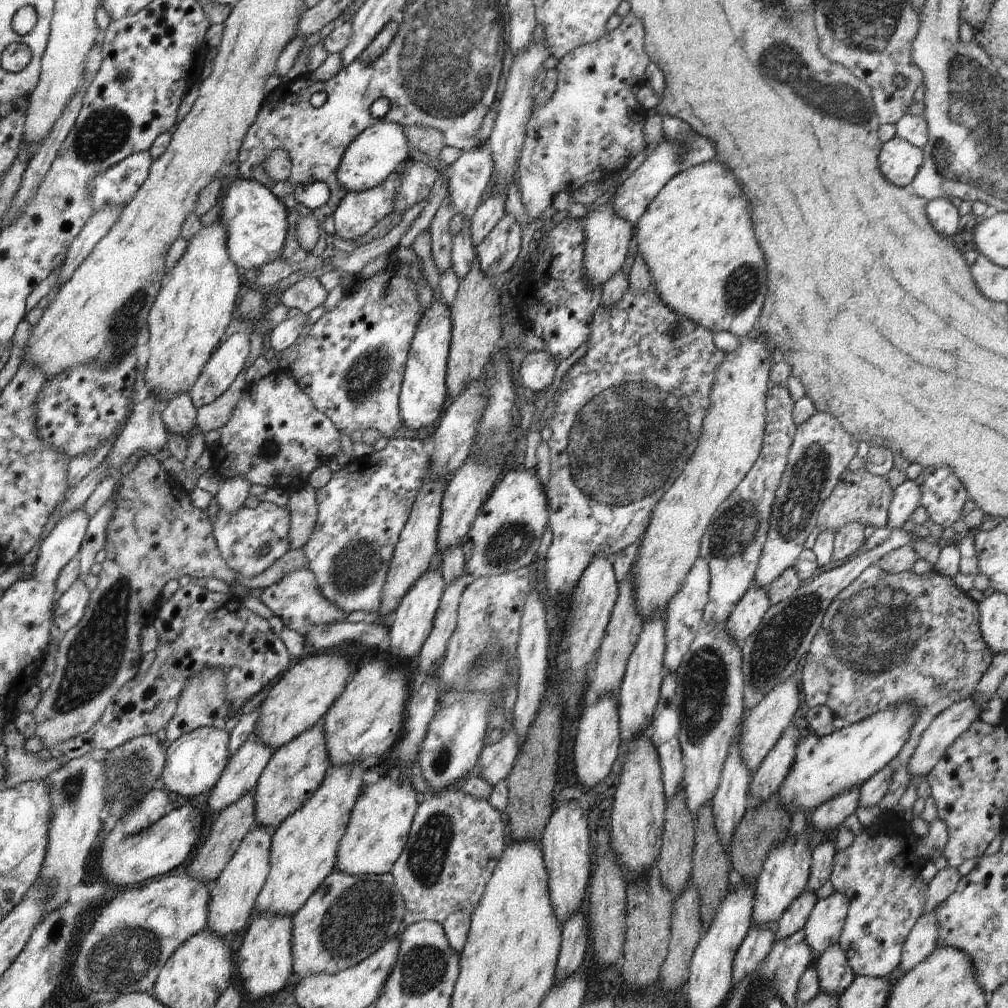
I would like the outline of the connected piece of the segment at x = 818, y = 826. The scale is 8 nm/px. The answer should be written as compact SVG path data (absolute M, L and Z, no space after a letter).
M853 788L821 804L809 818L810 829L822 830L825 835L850 816L859 806L859 788Z

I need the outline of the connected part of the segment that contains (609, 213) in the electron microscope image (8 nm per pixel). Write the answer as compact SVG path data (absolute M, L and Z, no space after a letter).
M612 196L604 205L588 214L583 224L585 236L583 270L585 278L582 279L586 279L592 287L602 288L611 276L621 270L626 256L631 252L631 245L634 241L634 227L613 209L613 200Z

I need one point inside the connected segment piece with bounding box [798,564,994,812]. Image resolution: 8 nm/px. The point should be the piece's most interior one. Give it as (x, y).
(888, 639)

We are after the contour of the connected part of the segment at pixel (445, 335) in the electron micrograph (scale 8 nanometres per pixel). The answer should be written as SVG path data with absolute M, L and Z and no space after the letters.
M442 300L437 303L432 302L430 308L425 309L425 313L417 324L414 338L411 340L411 349L405 364L399 394L399 417L401 424L412 430L430 426L440 416L442 406L446 402L445 374L452 334L450 311L451 309Z

